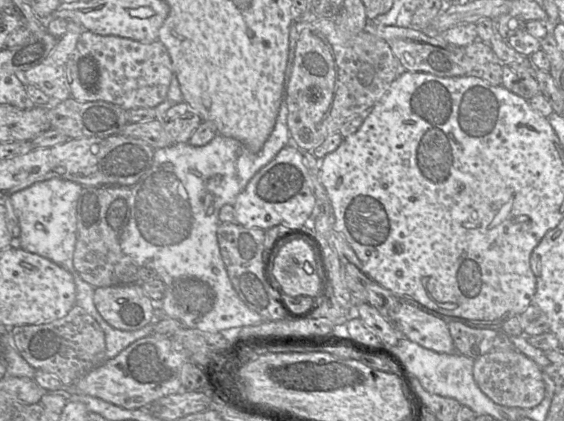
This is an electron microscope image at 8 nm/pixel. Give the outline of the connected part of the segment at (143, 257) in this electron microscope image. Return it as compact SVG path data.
M281 97L274 129L260 151L253 153L239 141L219 134L210 143L201 147L194 147L188 143L173 144L154 150L150 169L136 184L126 186L131 193L131 217L121 240L121 248L137 266L154 269L157 277L165 285L163 298L154 301L155 321L166 316L179 321L184 327L210 333L257 325L265 321L261 315L246 306L230 282L217 242L216 233L220 224L218 215L224 205L233 204L250 179L271 162L289 142L287 108Z

